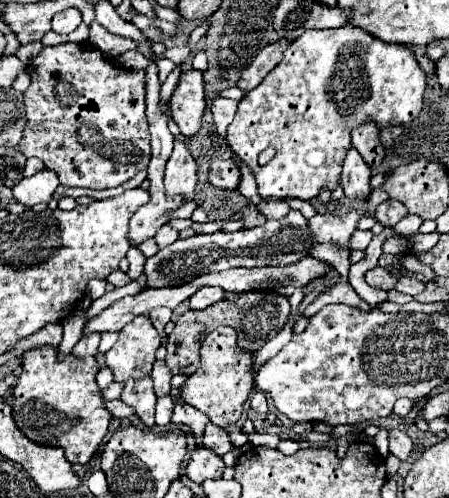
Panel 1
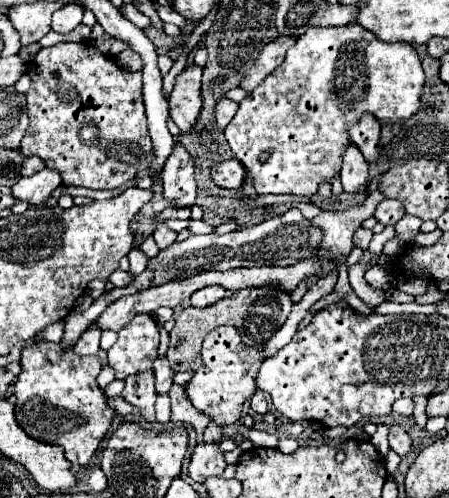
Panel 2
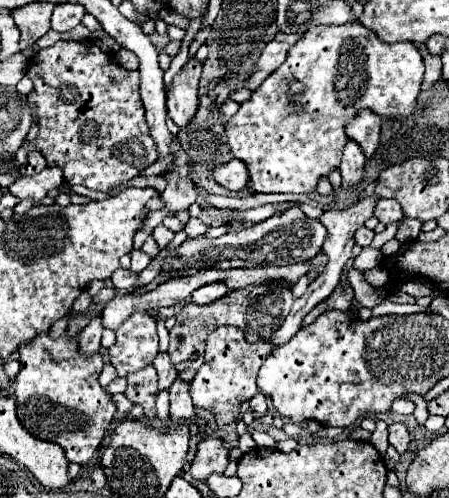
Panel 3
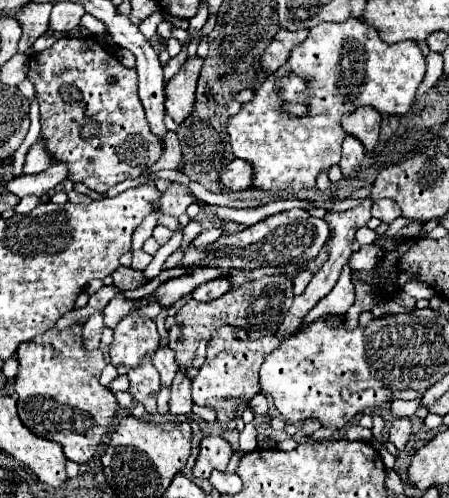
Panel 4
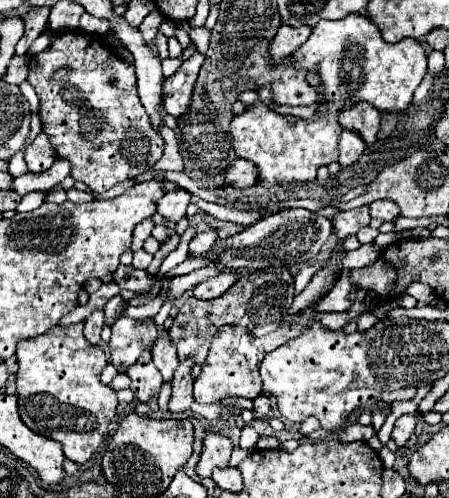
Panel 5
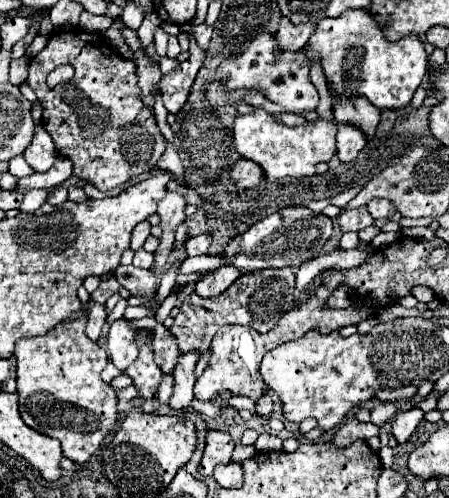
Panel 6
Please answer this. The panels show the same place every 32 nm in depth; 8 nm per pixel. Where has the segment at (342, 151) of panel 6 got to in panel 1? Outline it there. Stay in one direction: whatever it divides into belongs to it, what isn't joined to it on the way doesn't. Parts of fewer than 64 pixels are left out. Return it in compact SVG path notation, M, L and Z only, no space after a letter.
M350 148L344 160L344 170L342 170L342 188L348 198L354 200L368 200L372 188L370 188L370 168L364 164L362 156Z

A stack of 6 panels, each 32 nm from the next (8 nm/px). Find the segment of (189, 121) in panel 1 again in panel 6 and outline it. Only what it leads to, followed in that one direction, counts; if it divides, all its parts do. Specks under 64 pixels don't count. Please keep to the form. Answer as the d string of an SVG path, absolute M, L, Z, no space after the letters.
M190 38L190 58L180 62L180 66L172 74L166 74L164 80L160 82L162 102L170 114L178 114L182 110L182 106L186 104L190 88L196 80L196 74L202 66L204 58L206 58L206 52L200 50L200 46L196 44L194 38Z

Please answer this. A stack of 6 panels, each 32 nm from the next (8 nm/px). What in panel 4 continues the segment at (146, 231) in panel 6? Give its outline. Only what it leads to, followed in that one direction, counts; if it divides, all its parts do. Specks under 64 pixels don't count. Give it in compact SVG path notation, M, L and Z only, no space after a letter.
M154 210L136 228L132 237L131 251L142 249L144 242L152 236L153 229L158 225L160 214L158 210Z

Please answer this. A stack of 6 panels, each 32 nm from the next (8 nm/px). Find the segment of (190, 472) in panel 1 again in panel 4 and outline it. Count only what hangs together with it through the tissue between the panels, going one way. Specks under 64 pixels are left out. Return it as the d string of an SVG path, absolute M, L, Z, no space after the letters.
M206 436L200 442L200 454L192 468L192 474L196 478L208 478L212 474L212 470L224 472L230 462L230 456L232 456L232 446L224 438Z

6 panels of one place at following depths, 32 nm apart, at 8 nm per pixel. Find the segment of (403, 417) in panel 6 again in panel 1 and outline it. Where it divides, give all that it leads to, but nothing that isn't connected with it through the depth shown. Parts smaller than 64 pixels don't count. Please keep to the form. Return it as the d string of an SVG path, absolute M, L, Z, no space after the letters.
M392 428L390 430L390 454L394 454L398 460L408 460L412 452L412 440L406 436L404 430Z

